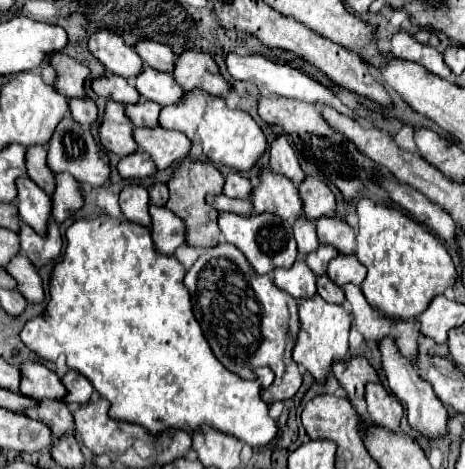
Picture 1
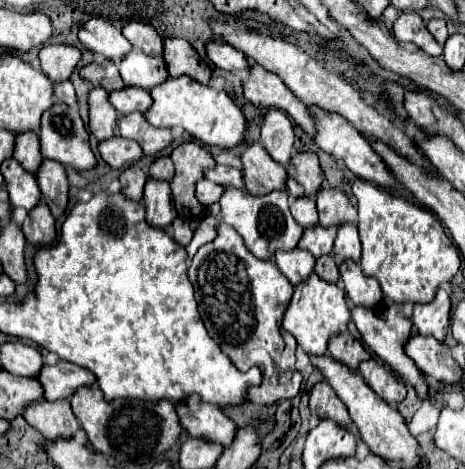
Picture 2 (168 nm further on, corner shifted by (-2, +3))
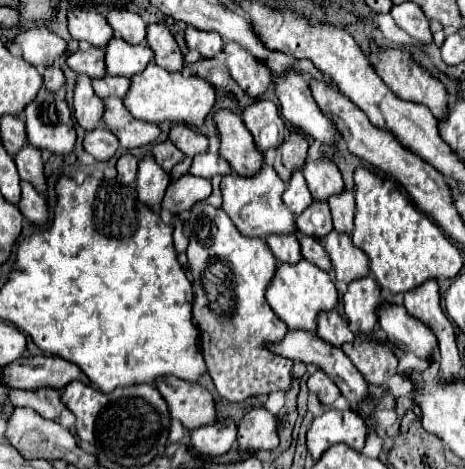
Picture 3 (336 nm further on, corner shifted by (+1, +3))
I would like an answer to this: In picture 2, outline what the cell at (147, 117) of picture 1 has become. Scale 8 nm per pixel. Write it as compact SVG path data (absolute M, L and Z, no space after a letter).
M136 86L112 90L112 92L108 92L108 100L118 112L136 112L136 110L146 112L152 104L150 94L144 88L136 88Z

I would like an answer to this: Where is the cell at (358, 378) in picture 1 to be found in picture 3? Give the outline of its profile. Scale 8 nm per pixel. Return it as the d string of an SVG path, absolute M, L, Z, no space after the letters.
M321 312L317 320L317 336L333 346L355 342L355 334L349 330L347 322L337 312Z

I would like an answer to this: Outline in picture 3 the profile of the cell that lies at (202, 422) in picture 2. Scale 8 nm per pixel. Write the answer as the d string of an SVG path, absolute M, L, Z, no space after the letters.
M177 378L157 380L155 384L169 406L171 418L179 420L187 430L195 430L197 426L205 424L215 424L215 402L201 384L191 384Z

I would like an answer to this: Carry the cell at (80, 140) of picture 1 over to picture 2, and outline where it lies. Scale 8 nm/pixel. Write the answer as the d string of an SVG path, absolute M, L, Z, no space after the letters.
M54 102L54 106L42 114L38 136L40 136L40 152L44 158L68 164L76 170L90 170L96 166L96 158L94 158L90 144L88 144L88 132L84 128L84 122L82 122L76 108Z

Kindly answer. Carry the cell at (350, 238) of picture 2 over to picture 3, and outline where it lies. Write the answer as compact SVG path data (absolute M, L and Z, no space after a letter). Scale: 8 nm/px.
M343 192L329 198L329 208L333 216L333 228L341 234L353 234L353 216L355 216L355 198L353 192Z

